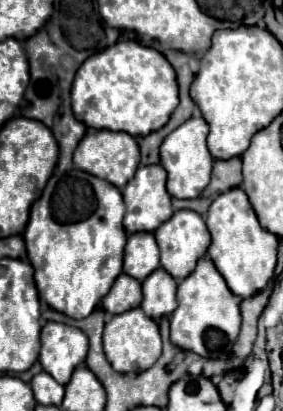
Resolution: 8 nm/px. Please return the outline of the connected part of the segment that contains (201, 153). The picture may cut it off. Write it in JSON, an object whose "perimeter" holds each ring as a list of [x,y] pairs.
{"perimeter":[[[201,116],[189,118],[177,130],[173,130],[161,144],[161,166],[167,170],[167,192],[175,198],[197,198],[211,178],[213,156],[207,150],[209,126]]]}

